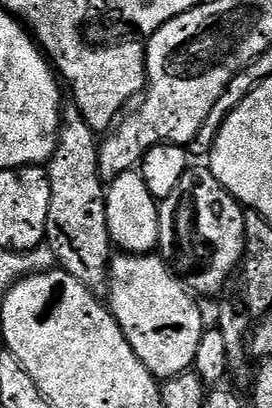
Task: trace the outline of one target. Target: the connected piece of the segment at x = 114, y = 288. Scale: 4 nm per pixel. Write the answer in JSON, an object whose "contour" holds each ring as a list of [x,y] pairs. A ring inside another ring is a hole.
{"contour":[[[116,254],[113,255],[108,266],[107,307],[118,322],[126,342],[138,354],[142,366],[150,370],[152,375],[161,381],[171,376],[177,376],[189,371],[194,362],[194,354],[198,354],[198,342],[202,338],[206,327],[204,316],[196,305],[197,297],[184,287],[182,281],[175,276],[172,269],[159,255],[156,254]]]}

